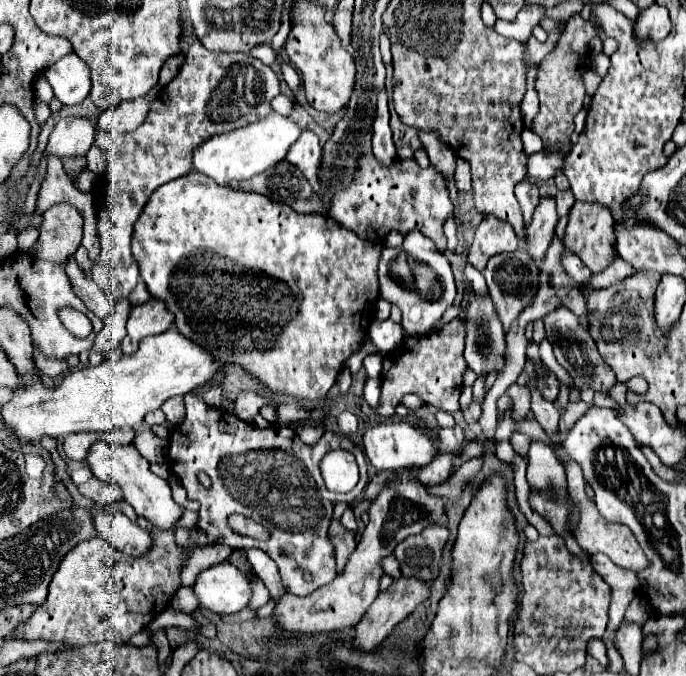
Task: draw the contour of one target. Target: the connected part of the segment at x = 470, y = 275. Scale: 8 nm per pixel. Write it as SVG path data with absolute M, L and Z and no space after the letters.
M470 264L466 265L465 277L476 295L484 296L488 294L488 288L483 274L474 269Z

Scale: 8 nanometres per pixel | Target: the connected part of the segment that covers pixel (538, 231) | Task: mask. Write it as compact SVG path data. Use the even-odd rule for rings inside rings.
M542 197L540 205L534 211L532 223L526 227L524 249L528 251L528 255L532 255L532 259L538 261L546 255L546 249L550 247L556 223L558 223L558 215L556 215L554 199Z

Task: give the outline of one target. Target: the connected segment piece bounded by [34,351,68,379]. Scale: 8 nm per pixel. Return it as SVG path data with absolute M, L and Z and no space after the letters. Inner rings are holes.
M40 351L34 353L36 355L36 367L40 367L40 373L48 375L48 377L60 377L66 369L68 369L68 363L66 361L56 361L56 359L46 359Z

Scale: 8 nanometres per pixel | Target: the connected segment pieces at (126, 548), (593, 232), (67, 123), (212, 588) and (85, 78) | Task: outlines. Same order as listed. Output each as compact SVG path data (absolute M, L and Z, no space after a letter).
M100 511L94 515L94 525L102 539L130 557L142 557L152 549L150 529L138 527L122 513Z
M576 201L568 217L570 219L568 219L566 233L564 233L564 245L570 251L576 251L576 255L582 259L582 263L592 273L602 273L614 261L614 255L616 255L614 253L614 227L612 227L610 211L606 207L600 207L598 203Z
M64 117L56 123L50 141L48 153L62 157L78 157L86 155L94 143L96 127L86 117Z
M232 563L202 571L194 583L194 591L200 605L220 615L236 615L248 607L252 597L250 577Z
M68 53L44 73L62 105L78 105L90 93L90 69L76 53Z

